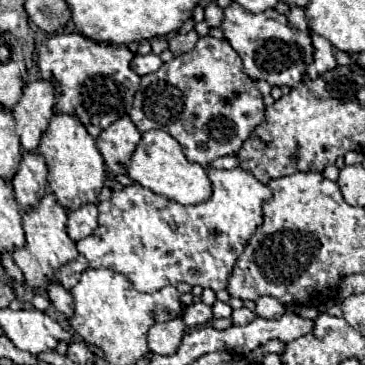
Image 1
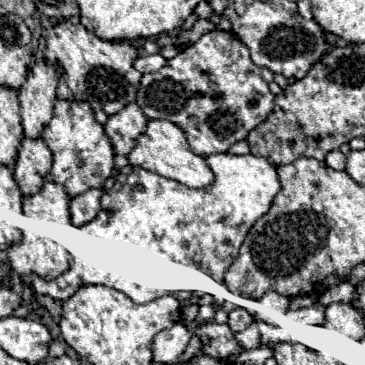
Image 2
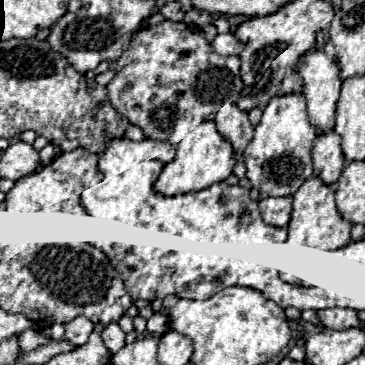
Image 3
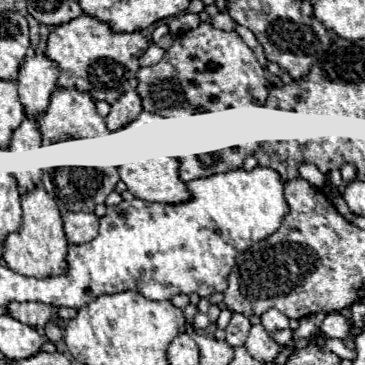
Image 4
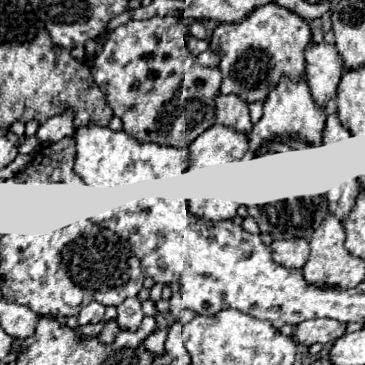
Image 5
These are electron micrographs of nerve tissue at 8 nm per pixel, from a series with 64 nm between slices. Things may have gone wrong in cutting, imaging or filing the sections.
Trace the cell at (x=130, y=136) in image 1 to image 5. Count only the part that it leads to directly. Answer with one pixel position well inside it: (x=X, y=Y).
(x=229, y=111)

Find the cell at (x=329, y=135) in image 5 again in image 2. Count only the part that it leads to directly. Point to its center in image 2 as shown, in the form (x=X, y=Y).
(x=31, y=171)

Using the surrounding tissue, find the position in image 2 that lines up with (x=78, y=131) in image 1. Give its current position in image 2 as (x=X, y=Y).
(x=82, y=122)

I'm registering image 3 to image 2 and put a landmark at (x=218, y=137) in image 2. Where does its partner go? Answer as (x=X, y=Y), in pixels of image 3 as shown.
(x=163, y=126)

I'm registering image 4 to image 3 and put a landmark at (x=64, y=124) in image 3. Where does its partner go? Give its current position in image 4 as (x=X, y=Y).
(x=314, y=158)

